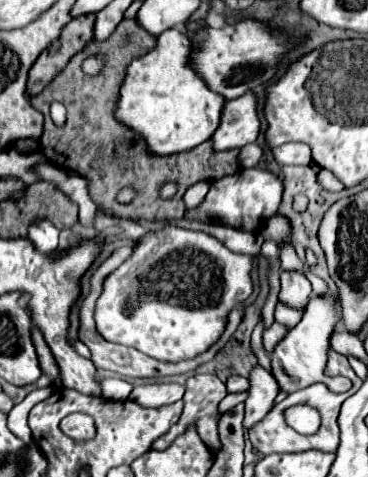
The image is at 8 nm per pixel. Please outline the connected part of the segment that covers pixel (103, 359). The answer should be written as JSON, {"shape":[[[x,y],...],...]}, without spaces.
{"shape":[[[117,247],[97,269],[93,269],[93,273],[91,273],[91,291],[89,291],[89,295],[83,297],[83,301],[81,301],[81,313],[79,313],[79,341],[83,341],[83,343],[89,347],[93,365],[95,365],[97,369],[113,371],[113,373],[117,373],[117,375],[121,375],[121,377],[149,379],[149,377],[165,377],[165,375],[175,375],[175,373],[187,373],[187,371],[193,371],[195,367],[199,367],[201,363],[211,361],[211,359],[215,357],[215,353],[225,345],[227,339],[219,339],[215,345],[211,345],[205,353],[197,355],[195,359],[187,359],[187,361],[179,361],[179,363],[161,363],[161,361],[151,359],[151,357],[147,357],[145,353],[141,353],[141,351],[133,349],[133,347],[123,347],[123,345],[109,343],[109,341],[105,341],[105,339],[97,333],[97,329],[95,329],[95,325],[93,325],[93,305],[95,305],[99,293],[101,293],[101,281],[103,281],[103,277],[107,277],[117,265],[121,265],[121,261],[125,261],[125,257],[129,257],[129,249],[131,249],[131,247]]]}

